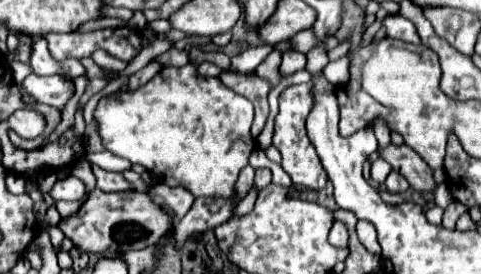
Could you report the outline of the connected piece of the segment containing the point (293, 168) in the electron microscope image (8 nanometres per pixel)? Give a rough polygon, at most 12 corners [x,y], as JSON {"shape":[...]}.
{"shape":[[313,83],[279,95],[273,145],[293,185],[321,191],[327,173],[305,131]]}

